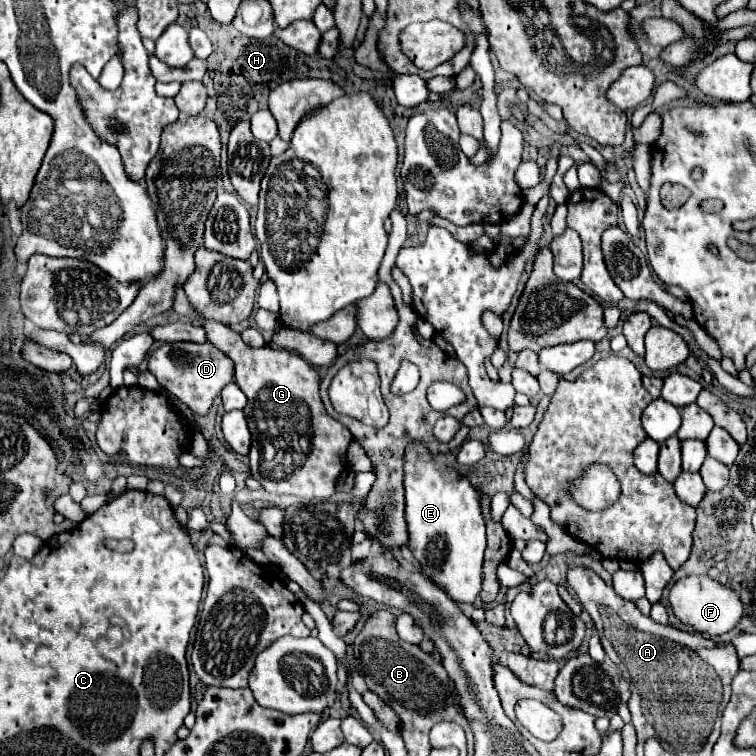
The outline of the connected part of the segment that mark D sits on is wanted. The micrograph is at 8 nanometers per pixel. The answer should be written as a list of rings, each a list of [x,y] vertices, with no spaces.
[[[165,342],[149,356],[147,370],[157,378],[161,388],[165,388],[177,400],[187,404],[193,410],[193,414],[207,414],[221,388],[233,380],[233,362],[211,342]]]

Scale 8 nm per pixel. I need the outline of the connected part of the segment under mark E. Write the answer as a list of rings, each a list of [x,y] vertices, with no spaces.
[[[411,444],[405,454],[405,498],[407,498],[405,520],[409,530],[409,550],[419,560],[421,570],[449,598],[455,598],[455,602],[473,604],[481,592],[481,580],[483,580],[481,568],[486,548],[486,524],[481,516],[479,494],[465,476],[457,474],[457,470],[435,464],[423,446]]]

